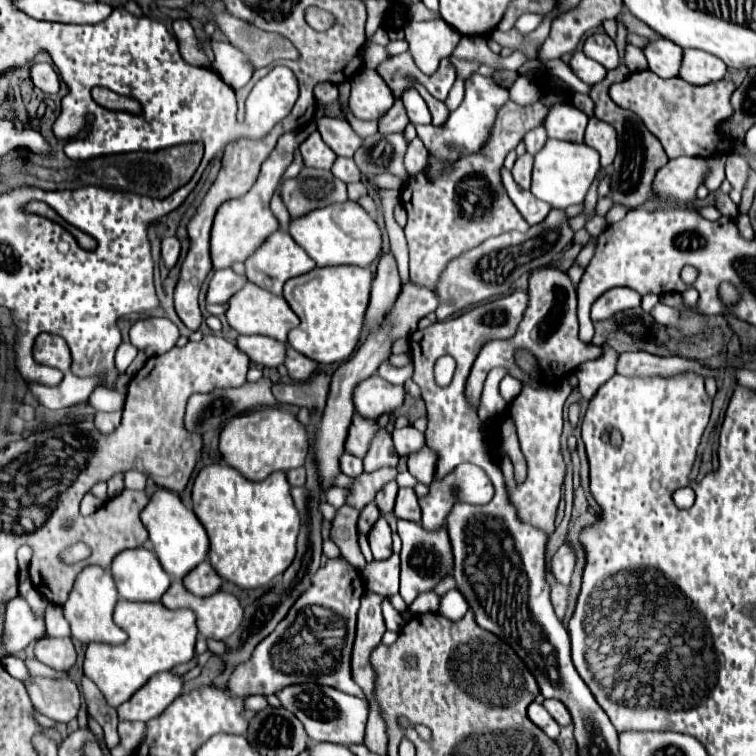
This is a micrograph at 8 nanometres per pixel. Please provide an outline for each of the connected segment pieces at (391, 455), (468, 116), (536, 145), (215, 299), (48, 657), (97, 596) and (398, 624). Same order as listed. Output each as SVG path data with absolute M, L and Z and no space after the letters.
M381 429L375 439L371 441L371 447L369 447L369 453L365 455L363 459L365 463L365 473L373 473L381 467L397 467L399 463L399 455L393 447L393 441L391 441L391 435Z
M473 75L465 83L465 99L463 99L463 103L449 115L447 123L441 125L441 127L415 125L417 135L425 143L429 153L439 157L439 159L459 159L465 153L475 153L489 139L489 131L493 127L495 115L497 115L499 107L507 101L507 97L509 97L509 91L499 87L499 85L495 85L495 81L491 77Z
M543 125L535 127L533 131L529 131L525 135L525 139L523 139L523 143L527 145L527 153L531 153L531 155L537 155L537 151L541 151L541 147L545 145L545 141L547 141L547 133L545 133Z
M233 269L215 271L209 283L207 303L227 303L245 283L247 279L243 275L237 275Z
M43 637L37 641L35 657L57 671L69 671L77 661L77 651L73 647L71 637L63 637L63 639Z
M89 565L81 571L81 575L77 577L73 591L69 593L67 603L63 605L63 615L71 625L71 637L89 645L89 643L125 643L127 633L117 627L117 623L113 621L113 609L119 601L119 593L117 593L117 585L111 579L111 571L97 567L97 565Z
M383 597L383 603L381 603L381 609L383 609L383 617L385 617L385 625L389 631L395 631L399 633L401 627L405 625L405 619L401 617L401 613L391 605L391 601L387 597Z

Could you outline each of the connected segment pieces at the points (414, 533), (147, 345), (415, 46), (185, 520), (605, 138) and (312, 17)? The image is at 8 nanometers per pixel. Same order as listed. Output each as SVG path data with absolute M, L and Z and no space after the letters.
M399 521L397 533L403 541L401 549L401 597L407 605L411 605L417 595L425 591L433 591L437 583L453 573L453 549L447 535L447 529L441 527L437 531L425 531L419 523Z
M149 317L149 319L139 319L137 323L133 323L129 335L131 335L131 343L137 349L153 357L153 355L167 353L177 343L179 329L169 319Z
M427 21L427 23L405 23L405 37L409 41L409 51L413 53L417 67L433 75L443 57L449 57L453 47L459 43L461 33L449 27L445 21Z
M157 489L155 495L151 497L149 505L143 509L141 521L149 531L149 539L155 547L161 567L167 571L167 575L171 579L181 581L189 571L193 571L193 567L197 567L197 563L207 561L207 557L209 557L207 531L203 529L197 515L181 503L177 493L173 493L169 489Z
M591 117L585 131L585 143L595 151L599 151L603 169L613 163L617 155L617 135L611 125L607 125L605 121L599 121L597 117Z
M309 7L307 13L305 13L305 17L307 17L307 23L313 29L317 29L317 31L325 31L327 27L333 25L333 15L327 13L327 11L321 11L317 7Z

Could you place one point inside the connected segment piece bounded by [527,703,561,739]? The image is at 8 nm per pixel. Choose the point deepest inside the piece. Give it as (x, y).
(537, 714)

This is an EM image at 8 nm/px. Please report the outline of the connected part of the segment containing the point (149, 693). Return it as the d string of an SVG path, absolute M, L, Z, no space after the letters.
M161 671L141 687L129 701L125 701L117 711L119 711L119 721L149 721L159 717L165 707L181 695L185 685L185 679L181 673L173 671Z

